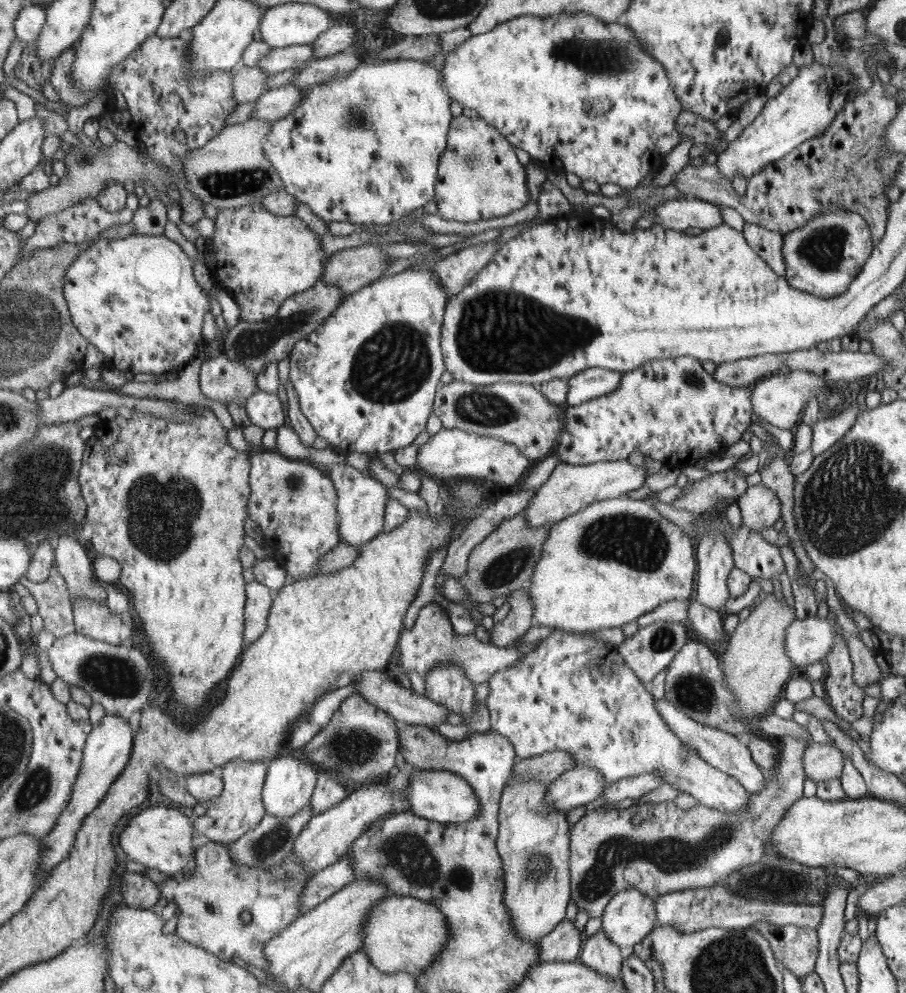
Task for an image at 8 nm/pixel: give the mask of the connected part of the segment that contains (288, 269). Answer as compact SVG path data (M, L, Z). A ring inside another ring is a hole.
M246 205L238 208L219 208L216 215L214 235L207 252L214 254L214 267L209 268L211 277L238 304L240 320L246 322L265 321L274 317L285 301L296 294L313 289L321 280L328 256L320 248L319 235L293 214L276 215L265 207Z

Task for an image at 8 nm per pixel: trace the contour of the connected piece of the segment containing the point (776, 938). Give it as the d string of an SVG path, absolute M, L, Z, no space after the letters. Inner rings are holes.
M758 921L755 930L764 930L769 946L776 956L777 964L803 977L815 970L819 955L819 938L816 929L796 925L764 924Z

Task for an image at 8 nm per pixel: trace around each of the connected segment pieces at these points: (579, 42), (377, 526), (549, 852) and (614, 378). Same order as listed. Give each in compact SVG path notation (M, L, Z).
M562 12L542 18L540 18L540 16L534 16L534 14L525 14L524 16L514 18L513 20L502 22L502 24L498 25L497 28L492 29L489 33L471 35L464 43L458 45L456 49L452 50L445 57L446 59L444 60L444 64L442 64L441 72L442 75L445 76L444 86L446 91L450 92L450 95L453 96L454 102L459 102L463 107L466 106L466 108L472 108L472 110L474 110L476 114L479 114L480 117L486 118L486 122L489 123L490 126L497 127L503 135L506 135L506 138L509 138L511 143L514 143L514 146L517 146L519 149L522 148L522 150L528 152L531 158L542 162L542 166L545 170L548 168L560 169L566 174L574 172L582 180L595 180L599 185L610 183L612 185L618 185L621 188L628 187L629 189L638 189L640 182L644 179L646 174L654 174L663 158L665 158L665 156L670 153L678 143L680 143L680 140L682 140L681 131L676 130L676 118L678 118L678 115L685 110L685 107L682 106L681 99L674 94L674 84L670 82L669 75L666 74L666 70L661 66L661 63L658 63L656 58L646 50L646 46L642 46L642 42L638 42L634 30L630 30L630 26L626 26L626 24L618 22L602 22L600 18L594 18L594 15L586 14L586 12Z
M334 463L326 469L338 492L337 510L341 518L339 527L342 536L340 544L360 547L373 541L373 538L384 530L384 513L386 503L390 499L386 488L376 478L364 475L358 469L344 463Z
M529 781L509 783L501 795L500 826L497 848L505 864L504 901L514 920L514 932L520 938L538 942L553 932L565 920L566 906L572 899L572 870L570 870L570 825L566 821L567 812L557 812L545 806L545 794L550 783Z
M602 367L586 369L568 379L566 405L579 406L618 389L623 373Z

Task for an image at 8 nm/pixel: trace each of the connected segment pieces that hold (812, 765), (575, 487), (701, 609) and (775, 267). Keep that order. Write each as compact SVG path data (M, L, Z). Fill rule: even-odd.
M811 743L802 754L806 779L812 779L817 784L840 777L844 765L843 756L837 746Z
M627 460L606 462L600 461L585 465L558 463L548 480L540 485L524 507L524 514L530 526L552 525L563 518L576 514L596 501L626 496L630 490L644 486L649 470L646 464L635 466Z
M694 599L688 600L688 619L690 625L706 638L708 644L713 647L716 652L723 649L727 642L727 636L724 632L724 614L700 603Z
M751 222L744 223L742 233L746 243L764 260L774 274L785 277L786 267L782 257L783 235Z

